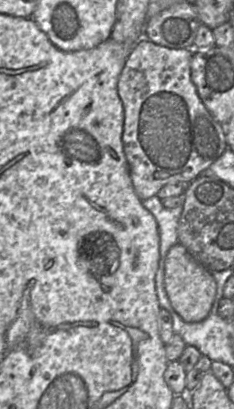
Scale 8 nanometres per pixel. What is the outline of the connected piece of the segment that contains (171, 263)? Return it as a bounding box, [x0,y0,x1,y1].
[164,242,216,322]

